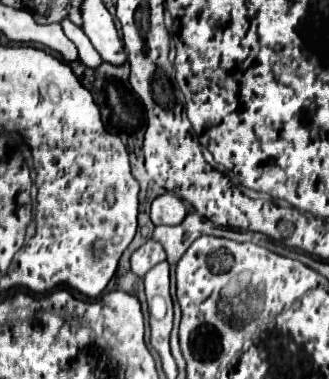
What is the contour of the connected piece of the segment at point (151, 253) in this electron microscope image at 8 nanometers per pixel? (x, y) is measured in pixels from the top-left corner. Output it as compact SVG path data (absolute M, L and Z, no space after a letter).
M148 240L144 246L140 246L132 256L130 256L130 270L142 278L152 266L156 266L158 262L166 260L166 254L164 254L164 248L154 242L154 240Z

